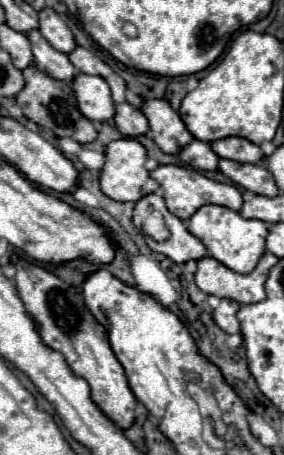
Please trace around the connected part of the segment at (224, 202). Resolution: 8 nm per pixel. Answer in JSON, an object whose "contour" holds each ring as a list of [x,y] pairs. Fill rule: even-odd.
{"contour":[[[158,165],[154,171],[150,171],[150,177],[156,179],[160,183],[160,187],[164,189],[164,201],[166,201],[166,207],[170,209],[170,213],[174,213],[182,221],[188,221],[196,213],[196,209],[200,209],[204,205],[220,205],[220,207],[228,207],[232,211],[240,211],[240,207],[242,207],[242,195],[238,191],[238,187],[212,181],[194,169],[186,169],[180,165]]]}

